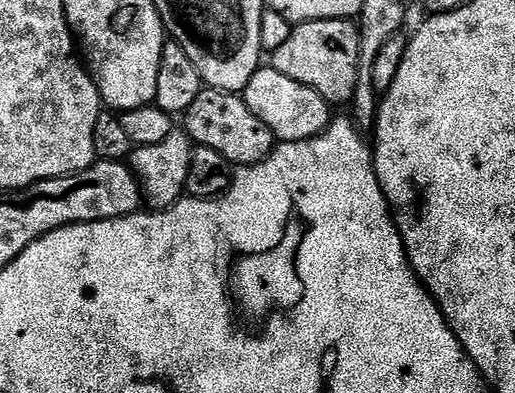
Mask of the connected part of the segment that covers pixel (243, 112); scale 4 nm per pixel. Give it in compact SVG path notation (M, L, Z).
M202 88L189 111L183 115L183 122L185 133L196 145L215 148L215 152L233 163L234 167L254 166L266 161L273 152L275 139L271 128L267 128L251 108L247 108L240 93L228 94L226 90Z

